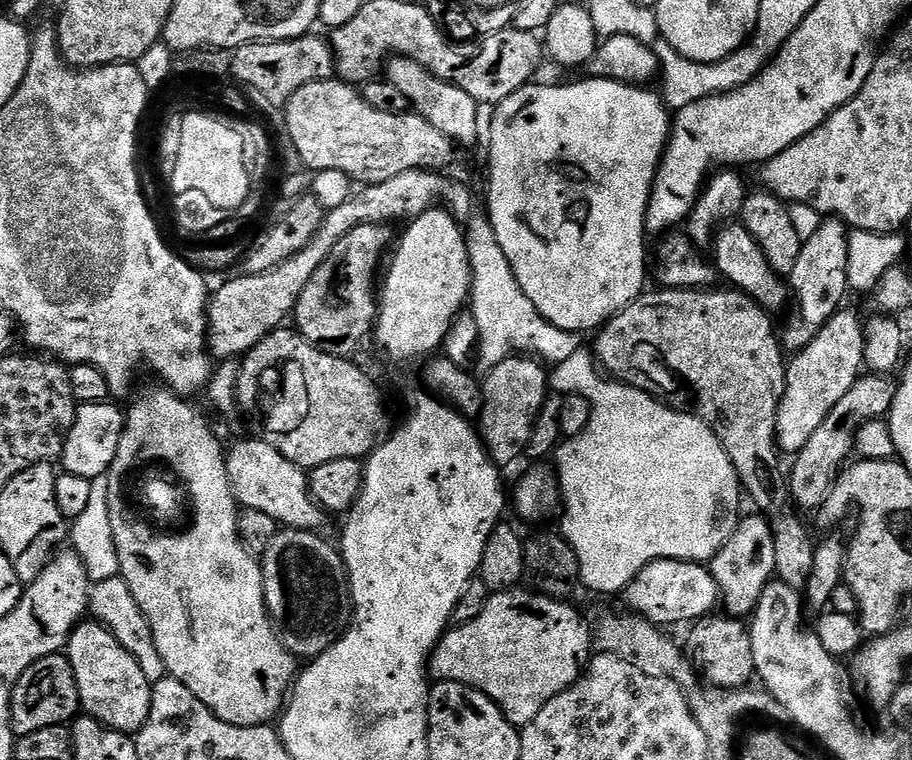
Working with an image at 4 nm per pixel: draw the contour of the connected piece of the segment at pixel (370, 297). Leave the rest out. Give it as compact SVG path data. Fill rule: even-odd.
M387 223L354 226L354 230L334 246L334 254L314 270L314 278L306 282L306 290L302 290L296 303L294 328L318 350L348 358L367 336L369 339L376 322L382 261L394 244L389 228Z

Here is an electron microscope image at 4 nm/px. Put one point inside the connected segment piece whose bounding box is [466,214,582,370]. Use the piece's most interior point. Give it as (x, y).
(509, 325)

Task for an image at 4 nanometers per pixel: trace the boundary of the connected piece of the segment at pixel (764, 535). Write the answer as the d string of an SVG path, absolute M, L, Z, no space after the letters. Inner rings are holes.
M763 515L748 516L737 523L728 534L725 542L715 558L710 562L710 571L714 582L720 587L719 603L724 604L723 611L737 618L751 617L756 611L758 598L762 598L762 590L776 576L774 562L774 534L772 525Z

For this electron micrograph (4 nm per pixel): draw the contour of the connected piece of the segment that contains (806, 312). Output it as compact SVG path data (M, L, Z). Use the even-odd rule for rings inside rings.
M821 219L814 234L800 245L798 262L790 273L790 296L800 316L792 316L782 328L782 348L785 353L801 352L815 336L830 322L830 318L841 311L848 287L848 233L850 229L843 220Z

